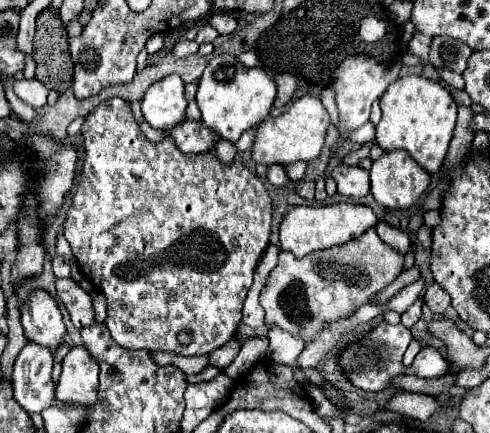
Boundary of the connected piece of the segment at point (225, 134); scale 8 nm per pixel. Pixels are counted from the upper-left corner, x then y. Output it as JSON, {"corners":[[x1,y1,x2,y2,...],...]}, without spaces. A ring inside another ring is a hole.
{"corners":[[220,54,214,56,200,82,196,92,196,102,202,114,202,124,228,142,236,142,240,134,248,128,254,128,260,120,270,114,272,102,276,96,276,84,272,76,262,68,244,68,236,56]]}

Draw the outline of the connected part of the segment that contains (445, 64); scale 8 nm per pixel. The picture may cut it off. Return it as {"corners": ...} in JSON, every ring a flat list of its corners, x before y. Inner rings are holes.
{"corners":[[434,36,430,44,430,64,436,68,448,68,458,74,466,70,466,62,472,50,450,36]]}

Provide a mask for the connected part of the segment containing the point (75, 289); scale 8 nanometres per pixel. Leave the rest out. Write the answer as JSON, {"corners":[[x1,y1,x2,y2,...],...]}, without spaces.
{"corners":[[72,278,56,280,56,290,58,290,58,298,66,304,76,328,86,328,94,324,96,312,94,312,94,302,90,292,86,292]]}

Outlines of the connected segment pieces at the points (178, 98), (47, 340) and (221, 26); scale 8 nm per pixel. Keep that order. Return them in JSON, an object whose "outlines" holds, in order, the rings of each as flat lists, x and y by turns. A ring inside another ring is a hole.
{"outlines":[[[170,74,152,84,142,98,142,116,152,128,170,130,184,120,184,112,184,82,178,74]],[[34,290,22,304,22,328,28,340,52,350,62,344,66,334,56,300,42,290]],[[224,12,210,16,210,18,208,18,208,24,210,24,212,28,216,28,218,34,222,34,222,36,228,36,228,34,232,34,232,32,238,28,236,18,230,16,230,14,224,14]]]}

